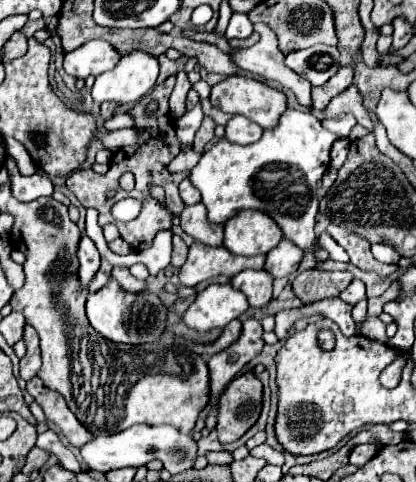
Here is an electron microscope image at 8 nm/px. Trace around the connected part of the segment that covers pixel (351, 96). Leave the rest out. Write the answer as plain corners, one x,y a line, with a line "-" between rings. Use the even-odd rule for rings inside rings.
350,85
346,91
342,91
340,95
336,95
328,107
324,109
324,115
330,119
330,117
336,117
340,113
352,113
356,115
358,123
362,123
370,133
374,131
374,121
368,117
368,113
364,111
364,105
362,105
362,95
358,91
356,85

